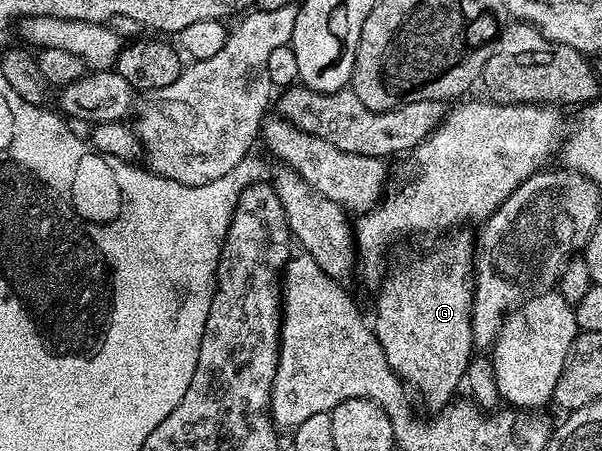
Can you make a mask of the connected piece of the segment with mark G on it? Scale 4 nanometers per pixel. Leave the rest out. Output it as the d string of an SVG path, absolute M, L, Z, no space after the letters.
M456 231L437 241L440 242L433 249L398 266L392 274L389 272L383 278L384 290L376 301L376 321L374 320L376 338L382 343L390 367L401 381L410 386L415 396L416 393L420 396L421 403L429 405L432 411L443 409L457 396L456 388L459 385L461 388L474 356L472 296L476 290L477 246L474 244L473 234L471 237L468 231Z

